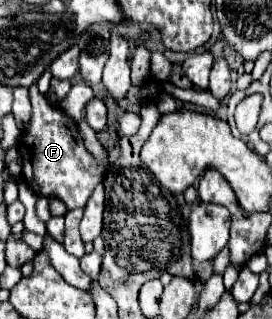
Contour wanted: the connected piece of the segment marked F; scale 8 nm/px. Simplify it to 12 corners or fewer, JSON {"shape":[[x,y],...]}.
{"shape":[[30,85],[22,177],[32,191],[84,208],[104,167],[78,125]]}

